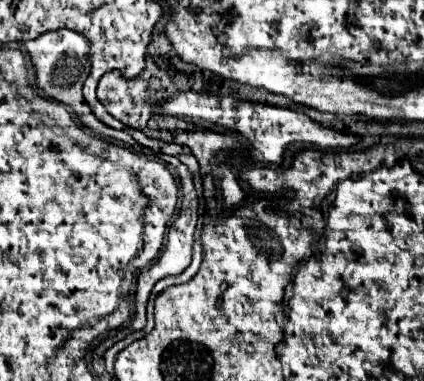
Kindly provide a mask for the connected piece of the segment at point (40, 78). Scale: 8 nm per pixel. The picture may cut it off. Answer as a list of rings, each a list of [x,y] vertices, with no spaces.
[[[61,28],[61,30],[53,30],[53,32],[43,32],[35,40],[23,42],[23,50],[29,52],[31,62],[37,68],[37,84],[39,84],[39,88],[43,88],[43,92],[49,98],[71,106],[75,110],[75,114],[79,116],[81,124],[91,128],[95,134],[105,136],[105,138],[123,140],[121,130],[113,130],[113,128],[101,124],[101,120],[97,120],[97,116],[93,116],[89,104],[83,98],[81,88],[83,88],[83,82],[87,80],[87,74],[89,74],[89,44],[91,42],[85,40],[85,36],[81,36],[79,32]]]

